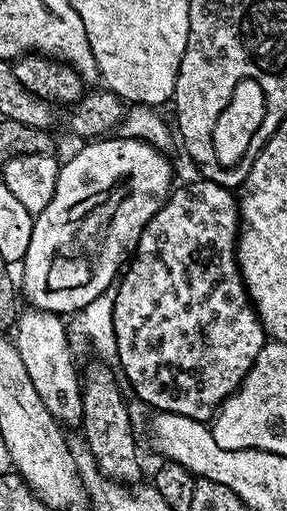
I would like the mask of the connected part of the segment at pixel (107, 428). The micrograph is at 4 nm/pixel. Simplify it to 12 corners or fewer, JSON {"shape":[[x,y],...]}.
{"shape":[[108,364],[83,369],[80,432],[110,481],[133,487],[141,457]]}

